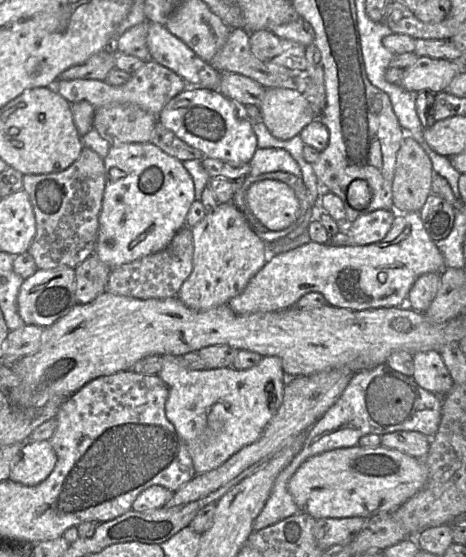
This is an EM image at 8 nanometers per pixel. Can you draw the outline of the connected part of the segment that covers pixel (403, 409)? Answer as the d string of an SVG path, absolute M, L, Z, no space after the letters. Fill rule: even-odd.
M386 363L371 370L355 373L337 402L306 432L306 439L301 451L276 478L262 511L253 523L253 532L262 530L300 512L289 493L288 483L296 470L309 458L334 449L355 447L358 445L359 439L368 434L384 435L396 431L415 431L425 436L435 436L441 420L441 409L441 397L423 389L412 377L395 371Z

